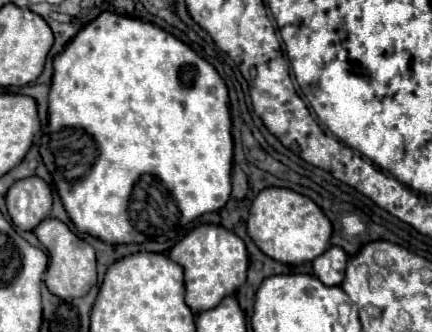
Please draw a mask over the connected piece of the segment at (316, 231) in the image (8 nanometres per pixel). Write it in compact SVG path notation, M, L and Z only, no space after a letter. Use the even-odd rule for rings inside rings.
M265 188L251 204L247 232L263 254L281 264L297 266L313 262L329 248L331 222L311 198L285 188Z

